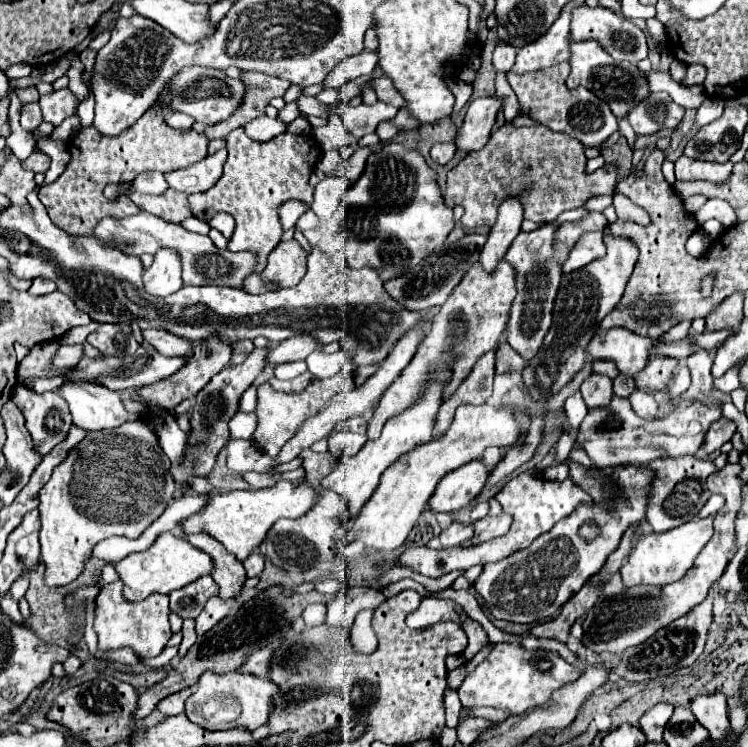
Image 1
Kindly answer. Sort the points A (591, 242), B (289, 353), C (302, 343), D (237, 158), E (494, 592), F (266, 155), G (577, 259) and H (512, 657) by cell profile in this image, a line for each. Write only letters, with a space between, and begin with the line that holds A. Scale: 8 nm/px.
A G
B C
D F
E
H

